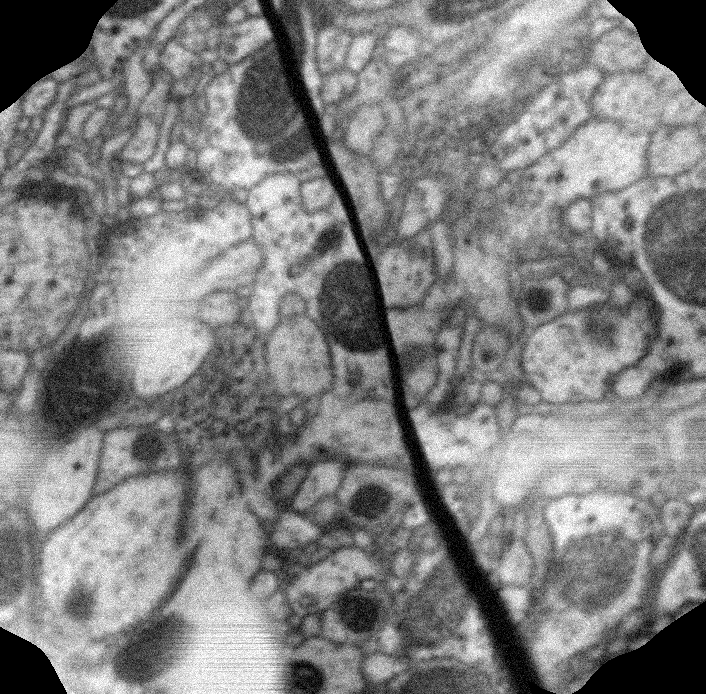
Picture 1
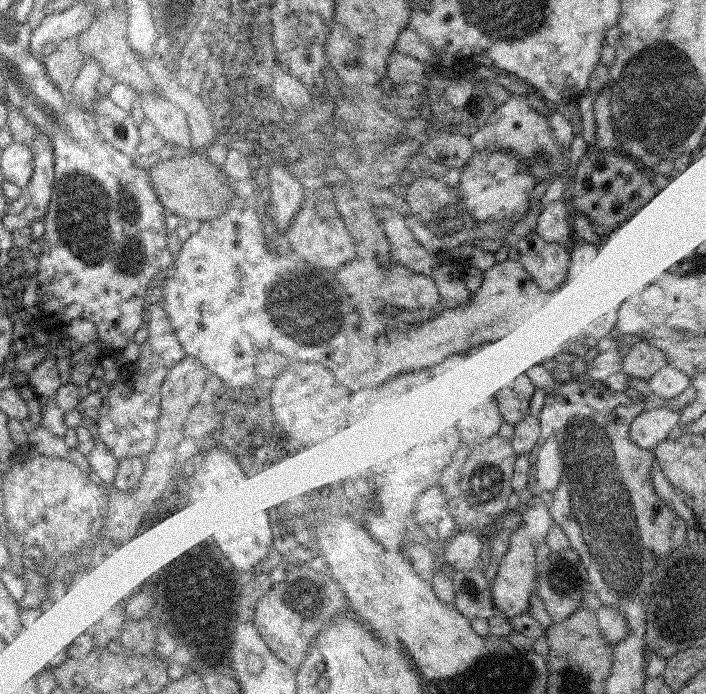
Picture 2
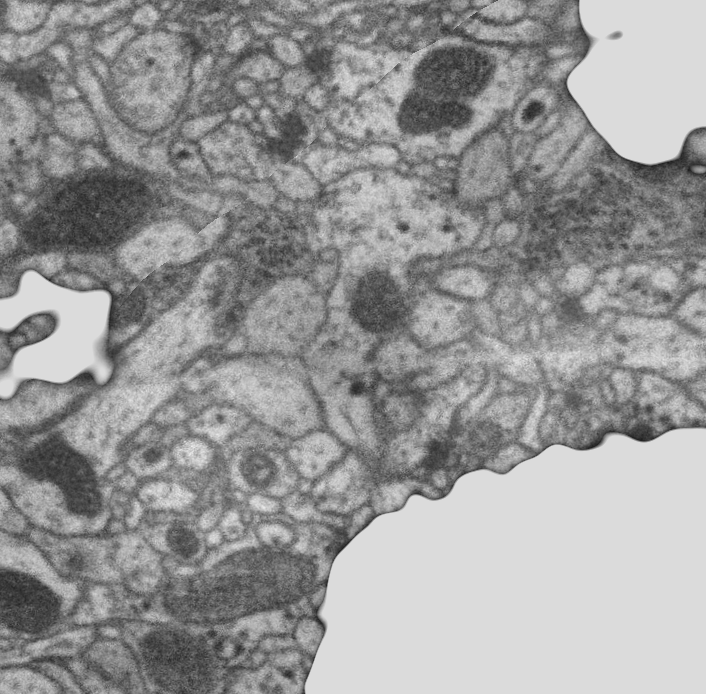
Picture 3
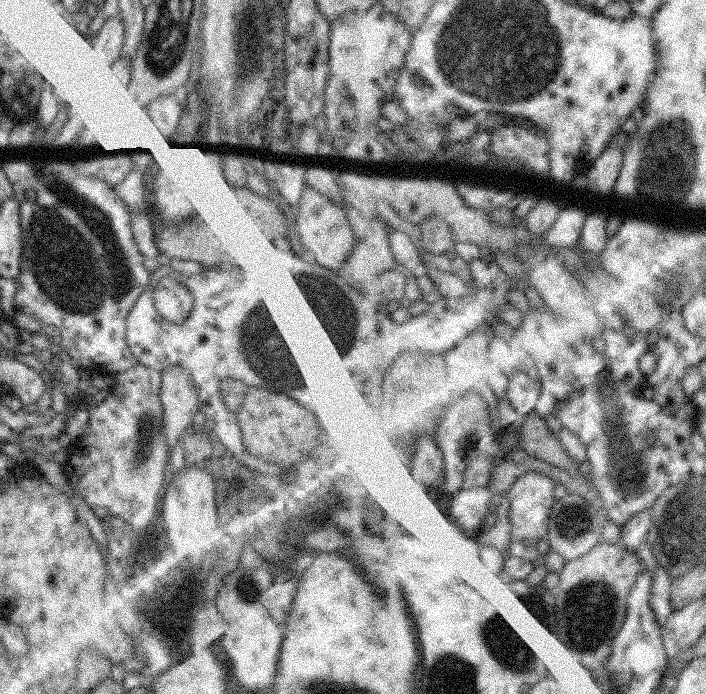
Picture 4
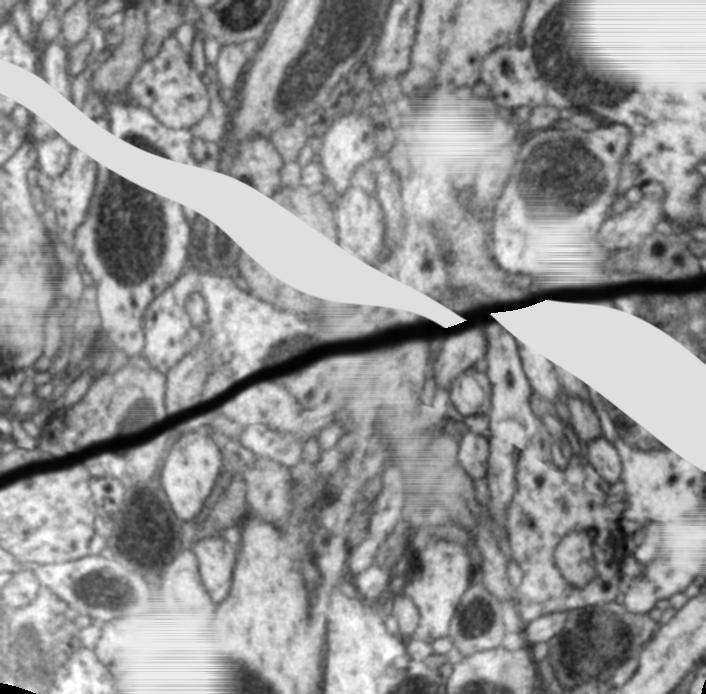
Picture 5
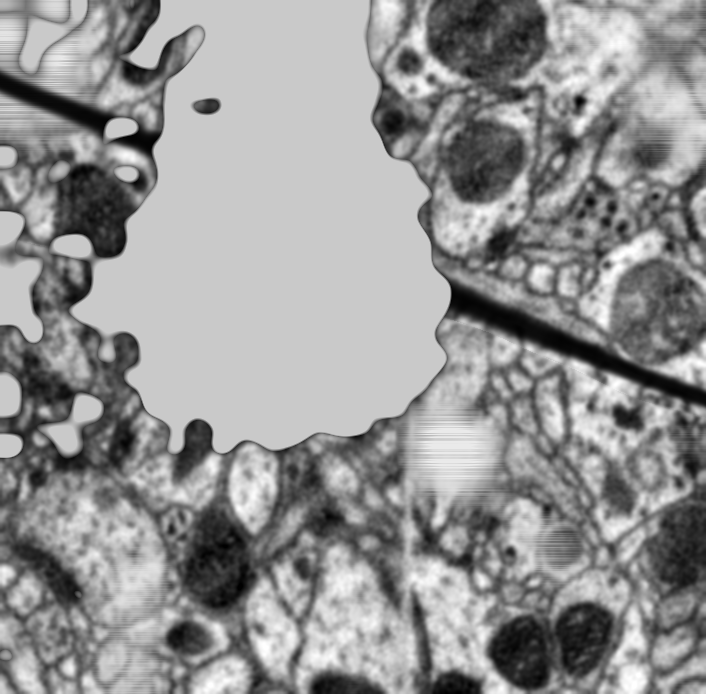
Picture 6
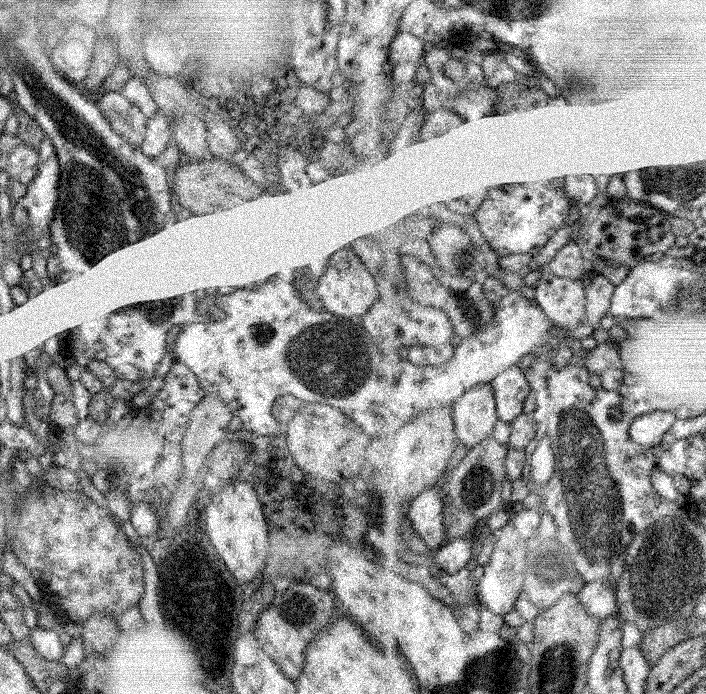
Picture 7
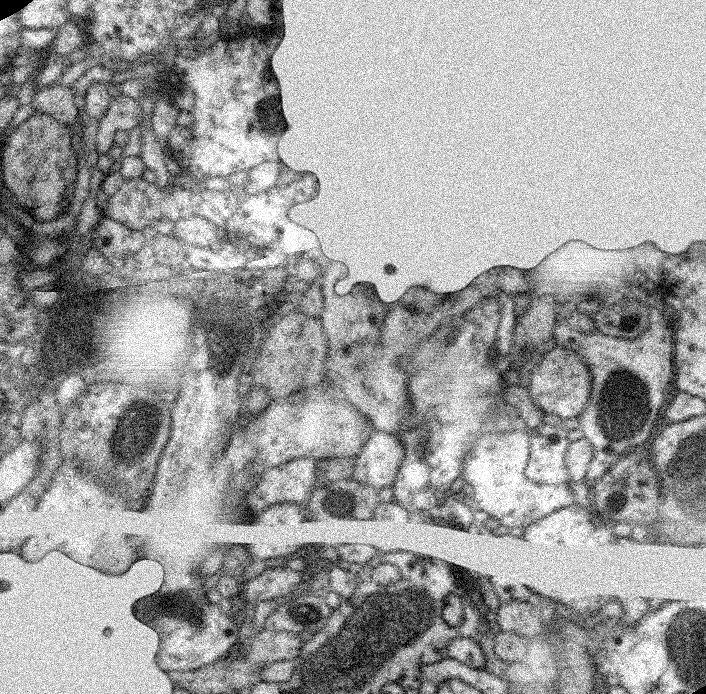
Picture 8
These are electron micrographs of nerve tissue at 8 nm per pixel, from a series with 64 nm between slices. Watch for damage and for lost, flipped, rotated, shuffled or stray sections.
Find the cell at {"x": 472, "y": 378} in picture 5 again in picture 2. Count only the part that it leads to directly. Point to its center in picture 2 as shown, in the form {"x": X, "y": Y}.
{"x": 516, "y": 393}

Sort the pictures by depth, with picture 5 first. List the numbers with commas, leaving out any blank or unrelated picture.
5, 6, 4, 1, 7, 2, 3, 8

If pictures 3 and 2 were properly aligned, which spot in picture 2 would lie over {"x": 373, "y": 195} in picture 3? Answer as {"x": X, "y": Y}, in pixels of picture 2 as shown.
{"x": 197, "y": 306}

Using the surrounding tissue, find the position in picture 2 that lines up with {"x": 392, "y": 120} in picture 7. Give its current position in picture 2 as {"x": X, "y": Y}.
{"x": 387, "y": 130}

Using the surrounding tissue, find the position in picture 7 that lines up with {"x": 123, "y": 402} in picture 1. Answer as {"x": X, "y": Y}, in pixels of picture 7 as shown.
{"x": 241, "y": 591}

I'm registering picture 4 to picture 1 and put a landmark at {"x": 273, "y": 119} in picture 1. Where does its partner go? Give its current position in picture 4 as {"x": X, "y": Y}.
{"x": 82, "y": 283}

